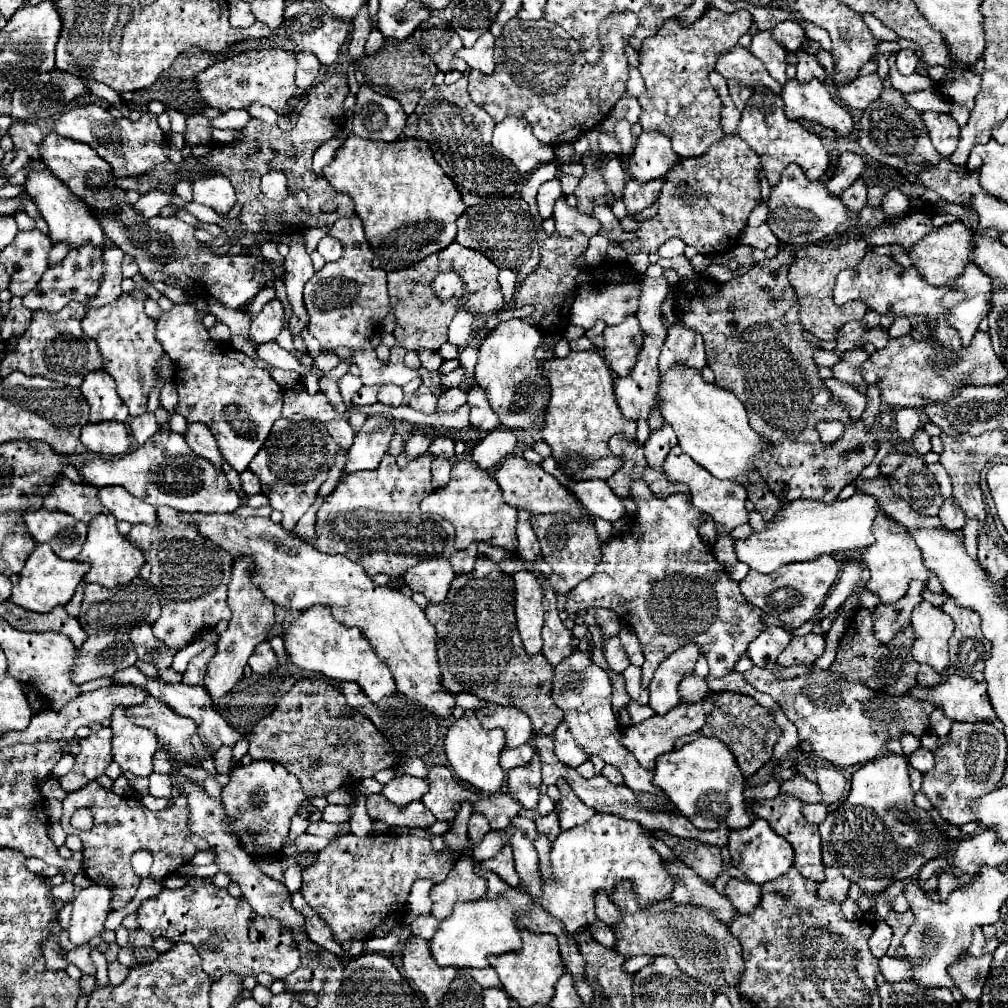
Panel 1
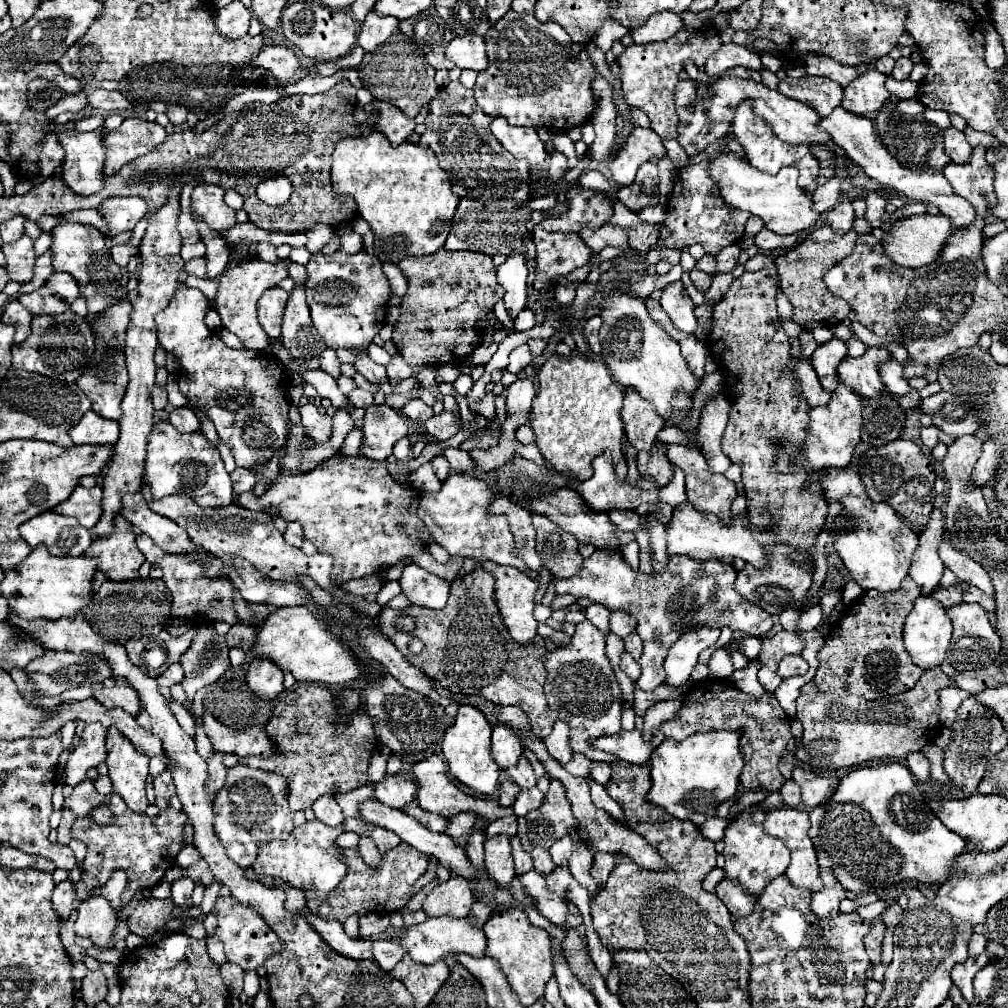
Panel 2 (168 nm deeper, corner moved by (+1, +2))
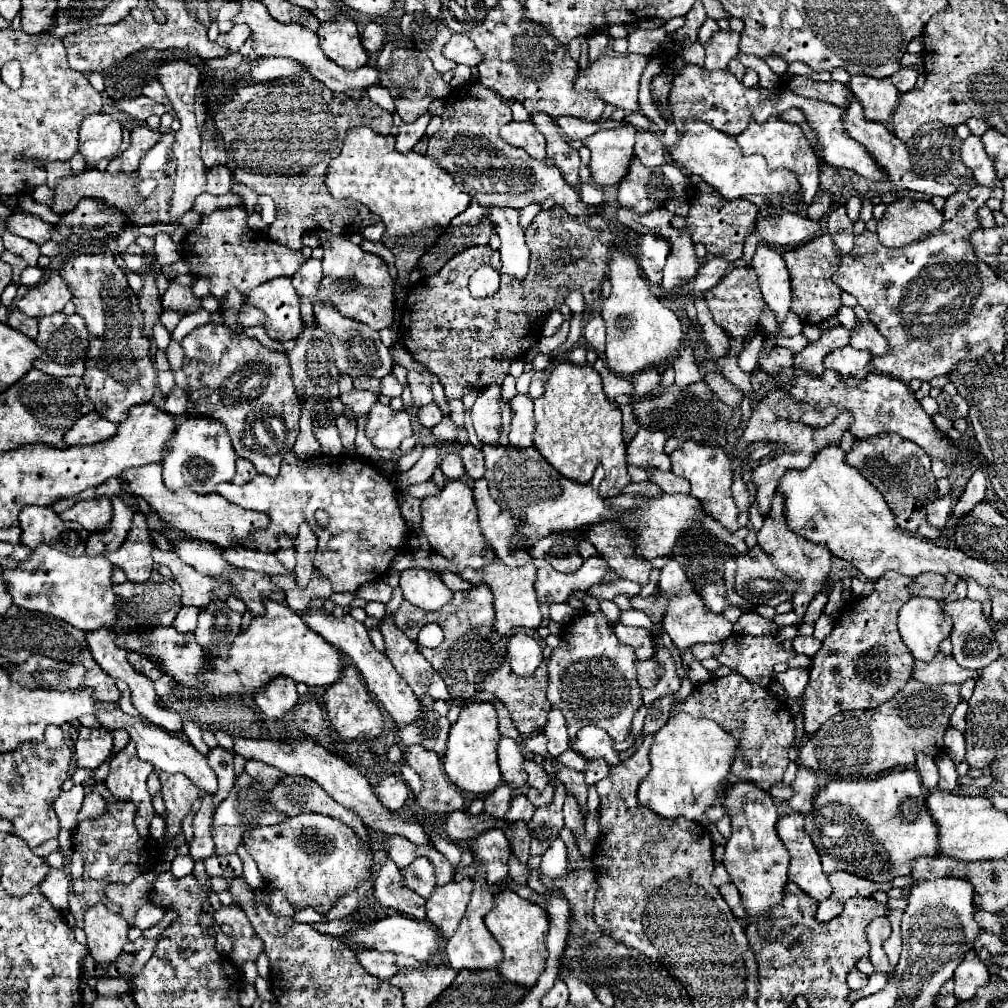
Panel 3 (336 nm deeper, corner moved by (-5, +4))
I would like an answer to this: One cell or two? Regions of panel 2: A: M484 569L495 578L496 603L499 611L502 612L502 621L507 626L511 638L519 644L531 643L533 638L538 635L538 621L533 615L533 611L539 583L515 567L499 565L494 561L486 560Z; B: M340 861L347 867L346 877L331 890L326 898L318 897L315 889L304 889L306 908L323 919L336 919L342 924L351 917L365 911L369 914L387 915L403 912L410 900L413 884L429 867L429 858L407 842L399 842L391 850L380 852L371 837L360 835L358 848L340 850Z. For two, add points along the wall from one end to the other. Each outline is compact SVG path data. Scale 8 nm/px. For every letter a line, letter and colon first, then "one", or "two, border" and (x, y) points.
A: one
B: two, border (358, 848), (360, 856), (371, 865), (379, 864), (379, 855), (382, 852)

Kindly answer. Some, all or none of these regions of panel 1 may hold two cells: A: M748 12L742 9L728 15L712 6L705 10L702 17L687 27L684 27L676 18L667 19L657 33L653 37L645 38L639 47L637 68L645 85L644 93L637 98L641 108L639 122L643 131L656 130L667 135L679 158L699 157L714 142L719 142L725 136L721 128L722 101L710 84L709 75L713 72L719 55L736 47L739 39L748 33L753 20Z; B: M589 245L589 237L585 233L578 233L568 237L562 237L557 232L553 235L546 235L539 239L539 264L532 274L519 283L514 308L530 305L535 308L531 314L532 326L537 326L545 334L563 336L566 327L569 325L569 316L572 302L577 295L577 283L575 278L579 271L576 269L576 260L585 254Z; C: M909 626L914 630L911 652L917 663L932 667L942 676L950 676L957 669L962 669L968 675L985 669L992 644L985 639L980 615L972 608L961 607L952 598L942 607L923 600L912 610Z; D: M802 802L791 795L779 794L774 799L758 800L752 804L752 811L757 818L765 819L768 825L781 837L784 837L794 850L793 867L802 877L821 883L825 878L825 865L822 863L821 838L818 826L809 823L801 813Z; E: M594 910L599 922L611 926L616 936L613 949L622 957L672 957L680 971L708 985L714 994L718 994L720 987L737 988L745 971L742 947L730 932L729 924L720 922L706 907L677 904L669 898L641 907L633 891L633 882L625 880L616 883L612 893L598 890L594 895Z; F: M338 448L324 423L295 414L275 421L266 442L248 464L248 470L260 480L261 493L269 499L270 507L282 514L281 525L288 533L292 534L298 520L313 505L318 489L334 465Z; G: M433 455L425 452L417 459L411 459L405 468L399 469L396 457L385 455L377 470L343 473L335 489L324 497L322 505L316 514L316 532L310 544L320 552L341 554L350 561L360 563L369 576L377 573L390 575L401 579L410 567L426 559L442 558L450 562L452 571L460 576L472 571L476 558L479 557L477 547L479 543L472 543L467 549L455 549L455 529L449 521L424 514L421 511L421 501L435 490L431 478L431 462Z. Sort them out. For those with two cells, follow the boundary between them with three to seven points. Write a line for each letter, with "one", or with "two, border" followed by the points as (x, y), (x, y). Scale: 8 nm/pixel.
A: one
B: one
C: two, border (941, 607), (954, 624), (952, 634), (948, 639), (948, 655), (950, 663), (956, 669)
D: one
E: two, border (609, 893), (610, 901), (620, 913), (620, 917), (611, 926)
F: one
G: one

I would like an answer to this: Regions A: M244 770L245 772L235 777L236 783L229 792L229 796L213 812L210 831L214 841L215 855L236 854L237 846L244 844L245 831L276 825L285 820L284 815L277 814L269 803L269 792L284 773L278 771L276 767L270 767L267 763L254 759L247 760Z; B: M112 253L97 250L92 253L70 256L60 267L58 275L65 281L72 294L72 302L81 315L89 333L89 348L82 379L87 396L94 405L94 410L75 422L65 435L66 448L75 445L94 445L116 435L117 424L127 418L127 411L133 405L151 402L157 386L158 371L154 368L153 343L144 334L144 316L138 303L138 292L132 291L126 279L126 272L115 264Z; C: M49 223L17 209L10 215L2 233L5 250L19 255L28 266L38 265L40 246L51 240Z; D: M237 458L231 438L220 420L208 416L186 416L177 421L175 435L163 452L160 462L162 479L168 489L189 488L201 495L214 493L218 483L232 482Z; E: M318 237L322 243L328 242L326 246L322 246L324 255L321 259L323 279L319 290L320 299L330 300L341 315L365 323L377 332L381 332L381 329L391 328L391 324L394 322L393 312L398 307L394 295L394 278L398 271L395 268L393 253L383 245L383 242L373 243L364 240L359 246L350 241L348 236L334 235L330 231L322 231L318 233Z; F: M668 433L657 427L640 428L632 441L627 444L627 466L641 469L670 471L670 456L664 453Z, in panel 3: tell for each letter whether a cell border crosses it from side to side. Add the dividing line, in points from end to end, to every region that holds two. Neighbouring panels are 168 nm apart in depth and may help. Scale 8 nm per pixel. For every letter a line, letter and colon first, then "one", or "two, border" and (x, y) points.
A: two, border (245, 771), (250, 778), (254, 779), (268, 792)
B: two, border (94, 409), (102, 417), (116, 424)
C: two, border (6, 230), (10, 230), (40, 245)
D: one
E: two, border (359, 246), (368, 252), (376, 254), (384, 262), (388, 273), (393, 278)
F: one

